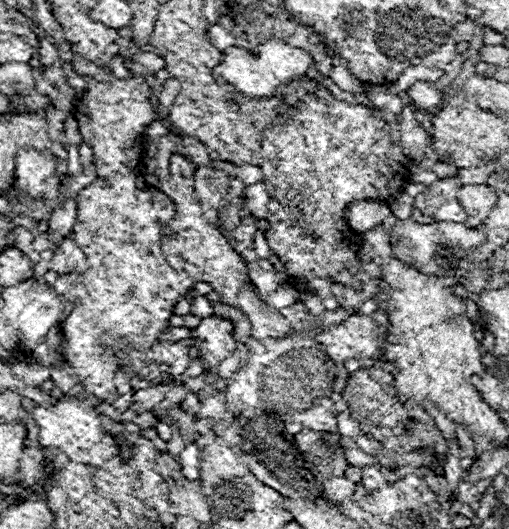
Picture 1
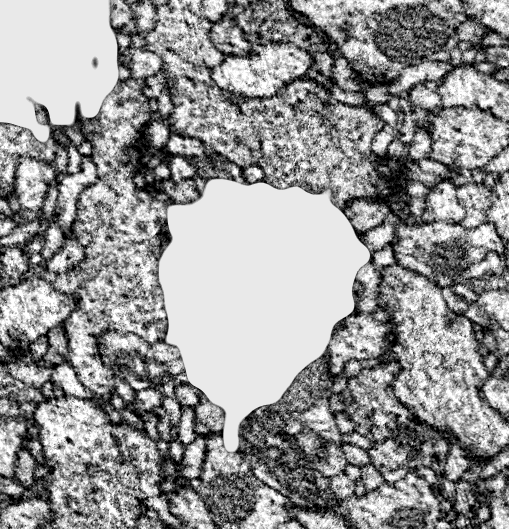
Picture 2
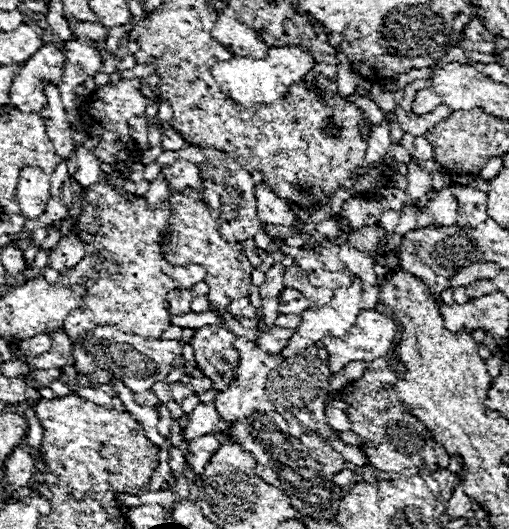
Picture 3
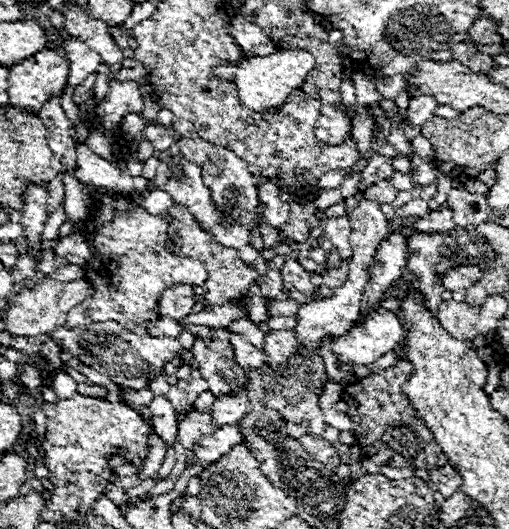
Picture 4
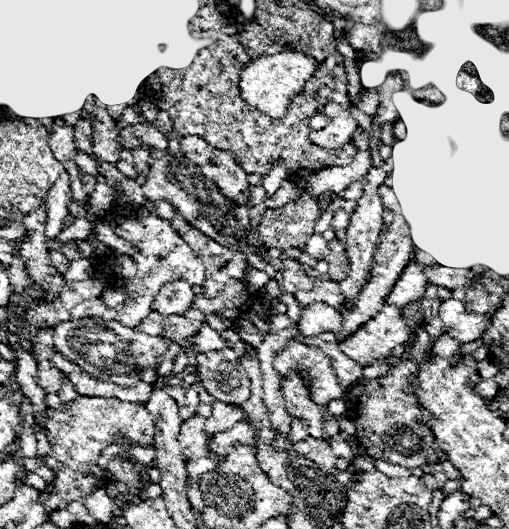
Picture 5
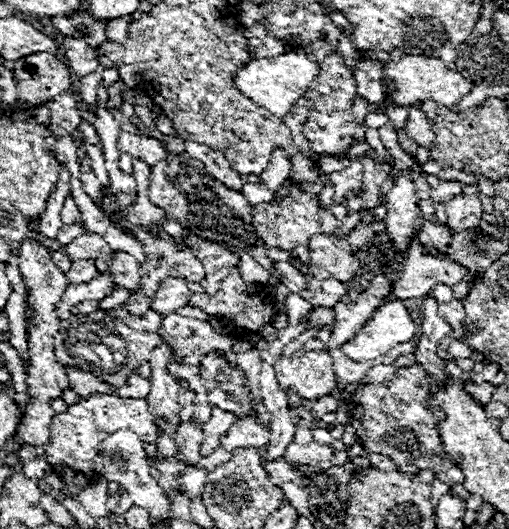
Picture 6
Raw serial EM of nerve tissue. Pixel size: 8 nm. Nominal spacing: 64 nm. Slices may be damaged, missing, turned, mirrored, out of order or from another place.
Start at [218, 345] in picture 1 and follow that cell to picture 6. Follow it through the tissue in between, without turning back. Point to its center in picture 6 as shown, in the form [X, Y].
[229, 388]

